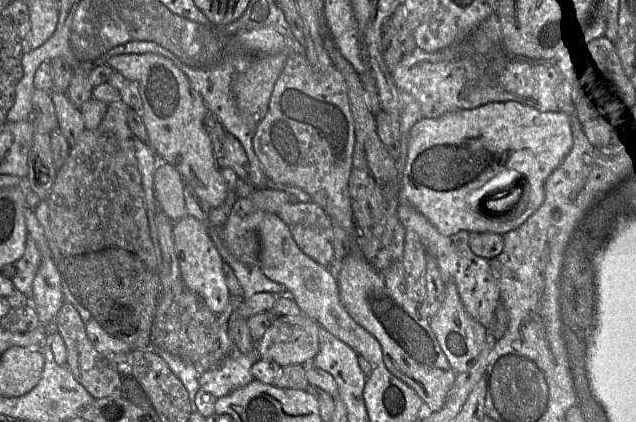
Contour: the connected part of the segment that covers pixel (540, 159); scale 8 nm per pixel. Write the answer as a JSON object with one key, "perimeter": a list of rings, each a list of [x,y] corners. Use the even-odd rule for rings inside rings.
{"perimeter":[[[516,101],[507,102],[490,102],[475,109],[470,110],[457,110],[453,112],[446,113],[438,118],[426,118],[423,117],[417,121],[410,129],[409,143],[408,143],[408,153],[406,158],[405,168],[400,176],[400,191],[399,191],[399,203],[401,204],[401,199],[404,202],[408,202],[413,208],[415,208],[419,213],[428,219],[428,221],[437,229],[437,231],[445,236],[453,235],[459,231],[465,230],[468,232],[479,232],[479,233],[495,233],[504,235],[522,225],[533,213],[535,213],[539,207],[542,205],[545,199],[544,184],[548,176],[552,171],[558,167],[565,156],[569,153],[573,145],[573,136],[570,126],[570,120],[567,114],[563,112],[541,112],[535,108],[527,105],[523,105]],[[514,170],[521,175],[519,181],[514,182],[508,186],[499,187],[499,189],[494,189],[494,196],[498,195],[500,201],[505,201],[508,203],[508,207],[511,207],[513,201],[521,201],[521,180],[525,179],[526,182],[533,183],[532,194],[527,197],[527,203],[525,205],[523,213],[511,220],[500,221],[495,217],[490,217],[486,214],[480,214],[477,212],[477,207],[475,207],[475,202],[477,198],[482,198],[483,190],[488,186],[488,181],[492,179],[497,174]]]}

